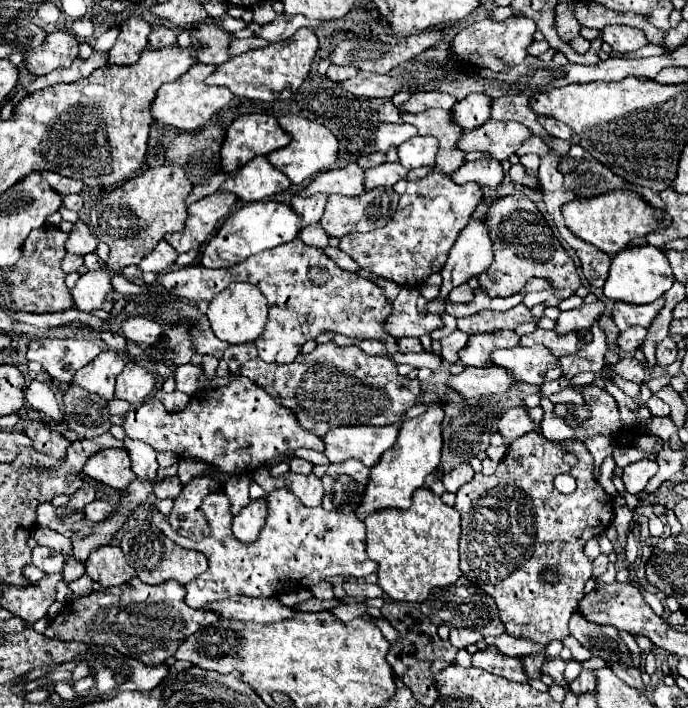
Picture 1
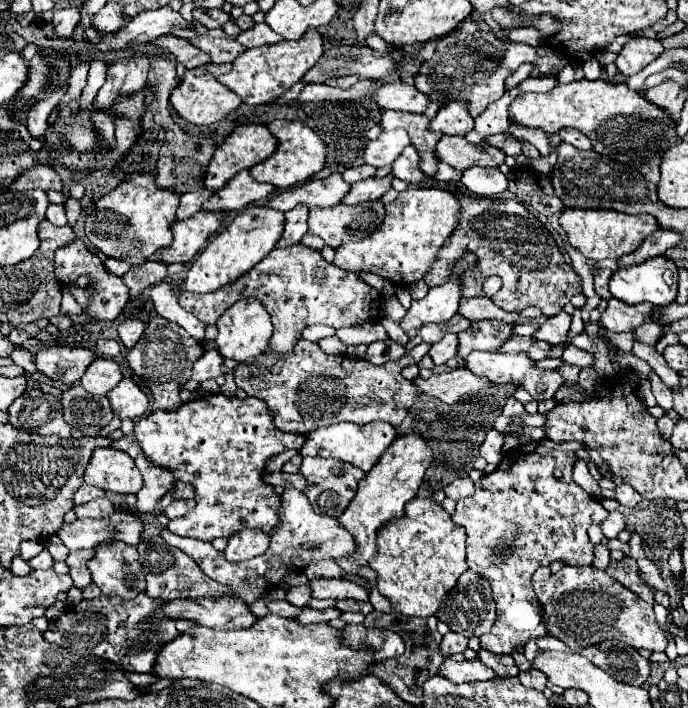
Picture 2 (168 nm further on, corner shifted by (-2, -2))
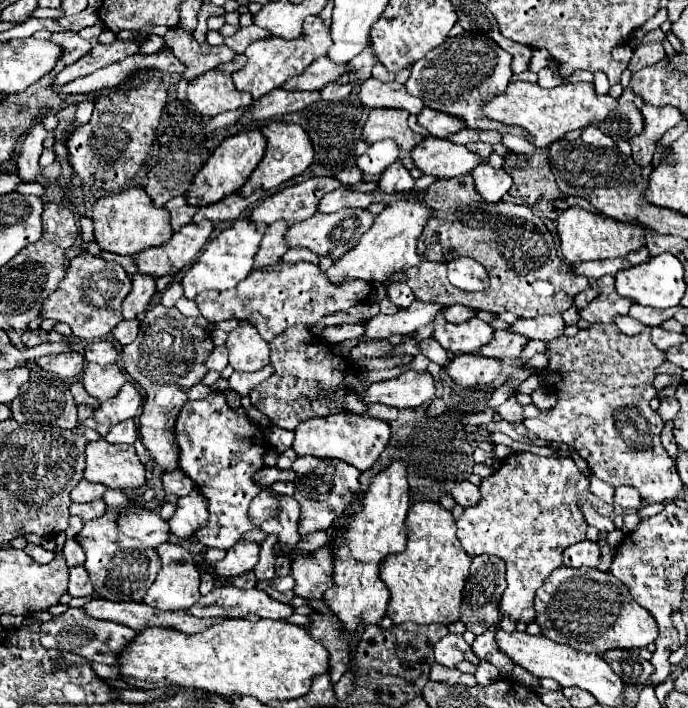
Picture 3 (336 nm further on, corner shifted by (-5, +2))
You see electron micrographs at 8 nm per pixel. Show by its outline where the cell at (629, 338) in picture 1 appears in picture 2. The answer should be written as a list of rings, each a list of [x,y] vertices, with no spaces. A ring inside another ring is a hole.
[[[645,322],[643,326],[639,326],[639,328],[635,330],[635,334],[637,334],[637,340],[639,340],[639,342],[655,346],[655,344],[665,336],[665,330],[663,330],[659,324],[655,324],[655,322]]]

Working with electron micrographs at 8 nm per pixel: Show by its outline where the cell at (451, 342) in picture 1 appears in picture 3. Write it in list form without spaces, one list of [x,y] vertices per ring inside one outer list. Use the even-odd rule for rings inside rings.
[[[426,338],[426,340],[422,340],[420,342],[420,352],[428,358],[428,360],[432,360],[432,362],[438,362],[440,366],[444,366],[446,362],[450,362],[450,356],[448,356],[448,352],[438,344],[438,340],[436,338]]]

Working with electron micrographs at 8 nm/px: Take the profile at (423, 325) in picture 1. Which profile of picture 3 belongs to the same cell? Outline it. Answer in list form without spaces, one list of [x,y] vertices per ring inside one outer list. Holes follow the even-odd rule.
[[[358,322],[358,324],[340,324],[340,326],[326,326],[324,332],[322,332],[322,338],[326,342],[344,342],[348,338],[362,338],[362,330],[366,330],[362,322]]]

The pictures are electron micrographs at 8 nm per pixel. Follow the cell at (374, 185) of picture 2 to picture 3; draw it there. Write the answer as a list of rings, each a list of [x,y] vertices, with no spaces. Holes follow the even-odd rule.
[[[344,184],[338,190],[326,194],[326,198],[320,200],[318,204],[318,212],[330,214],[330,212],[338,212],[342,208],[354,206],[354,208],[368,208],[368,204],[372,202],[372,194],[370,192],[356,192],[352,190],[352,186]]]

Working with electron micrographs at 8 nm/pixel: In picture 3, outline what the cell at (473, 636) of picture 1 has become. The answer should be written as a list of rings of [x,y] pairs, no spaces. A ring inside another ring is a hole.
[[[446,634],[438,646],[434,646],[434,656],[438,664],[444,666],[456,666],[460,660],[470,660],[470,662],[478,662],[478,658],[472,652],[472,646],[464,642],[462,634]]]

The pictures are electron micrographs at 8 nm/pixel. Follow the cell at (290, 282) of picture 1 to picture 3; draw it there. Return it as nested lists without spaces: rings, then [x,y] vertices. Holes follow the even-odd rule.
[[[276,262],[274,266],[264,266],[262,270],[250,272],[250,276],[230,288],[230,290],[210,290],[206,294],[198,294],[194,300],[200,308],[202,316],[208,318],[208,322],[216,324],[220,320],[248,320],[252,322],[260,336],[270,342],[276,338],[282,330],[294,324],[316,324],[318,320],[332,316],[336,312],[346,312],[348,308],[362,304],[370,298],[372,284],[368,282],[340,282],[334,284],[330,278],[326,278],[324,270],[320,270],[318,264],[312,262]]]

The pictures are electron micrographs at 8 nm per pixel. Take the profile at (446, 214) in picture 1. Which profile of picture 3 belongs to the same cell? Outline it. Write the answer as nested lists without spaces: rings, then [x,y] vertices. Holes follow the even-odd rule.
[[[402,198],[402,200],[388,204],[378,214],[372,228],[358,240],[358,246],[354,250],[348,250],[342,258],[338,258],[338,262],[334,262],[326,270],[326,274],[330,276],[332,282],[360,278],[360,280],[374,284],[374,282],[384,282],[388,276],[402,272],[410,266],[418,266],[418,262],[422,258],[416,252],[416,244],[418,244],[418,238],[426,226],[426,222],[432,216],[434,216],[434,210],[428,208],[420,198],[414,198],[414,200]]]

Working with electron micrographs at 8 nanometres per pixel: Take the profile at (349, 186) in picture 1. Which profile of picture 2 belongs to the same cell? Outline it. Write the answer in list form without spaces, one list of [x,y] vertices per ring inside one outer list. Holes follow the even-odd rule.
[[[331,174],[329,178],[323,180],[307,180],[299,186],[293,186],[289,190],[283,190],[281,194],[275,194],[269,202],[267,208],[279,210],[279,212],[289,212],[297,204],[305,204],[309,208],[327,208],[335,206],[341,202],[341,198],[347,194],[349,184],[341,178],[341,174]]]

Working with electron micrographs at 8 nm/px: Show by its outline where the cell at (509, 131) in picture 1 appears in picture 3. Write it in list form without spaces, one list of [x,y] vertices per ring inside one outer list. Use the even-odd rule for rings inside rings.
[[[426,136],[412,152],[416,166],[424,174],[432,174],[438,178],[456,178],[474,170],[482,158],[470,152],[462,144],[454,144],[448,138]]]

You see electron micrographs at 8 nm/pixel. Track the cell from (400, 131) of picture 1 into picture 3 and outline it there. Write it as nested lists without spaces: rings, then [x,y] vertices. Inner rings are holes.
[[[390,140],[376,142],[356,162],[364,174],[382,174],[398,158],[398,144]]]

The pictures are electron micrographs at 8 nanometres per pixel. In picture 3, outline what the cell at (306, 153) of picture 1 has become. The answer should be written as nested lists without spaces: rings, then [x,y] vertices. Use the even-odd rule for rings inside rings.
[[[272,120],[268,124],[264,124],[260,128],[260,132],[266,136],[268,146],[266,146],[266,154],[262,158],[262,162],[256,166],[256,170],[250,174],[250,178],[246,180],[246,184],[240,188],[242,196],[250,196],[254,190],[262,188],[262,190],[274,190],[278,188],[282,182],[302,174],[314,160],[314,146],[310,136],[304,132],[302,126],[298,124],[288,124],[288,122],[280,122],[280,120]]]

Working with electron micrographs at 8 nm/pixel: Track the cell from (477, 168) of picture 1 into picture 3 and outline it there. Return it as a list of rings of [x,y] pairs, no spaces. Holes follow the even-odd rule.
[[[480,164],[470,174],[476,182],[476,190],[486,202],[500,202],[512,186],[510,174],[506,174],[502,168],[496,170],[490,164]]]

